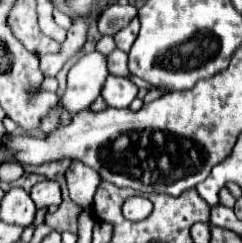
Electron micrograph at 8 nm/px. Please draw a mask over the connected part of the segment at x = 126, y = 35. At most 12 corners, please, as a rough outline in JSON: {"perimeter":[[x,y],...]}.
{"perimeter":[[134,18],[114,36],[122,52],[130,52],[140,22]]}

